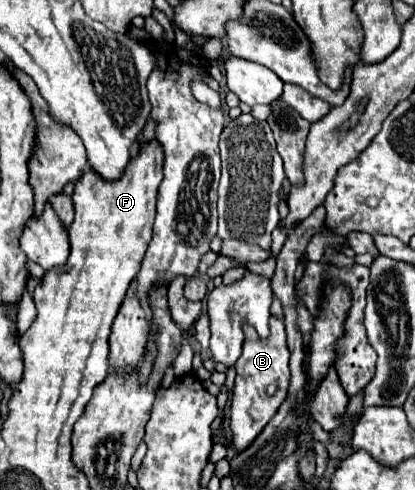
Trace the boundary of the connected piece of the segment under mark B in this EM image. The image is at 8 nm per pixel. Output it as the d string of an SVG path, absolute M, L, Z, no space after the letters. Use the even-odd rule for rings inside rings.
M272 316L270 320L270 336L260 340L252 326L244 326L244 348L242 356L236 362L236 386L232 390L232 406L230 406L230 430L232 430L232 448L236 454L244 452L262 432L262 428L272 420L278 412L280 404L286 400L288 384L290 384L290 370L288 370L288 346L286 346L286 332L284 322ZM274 384L276 394L268 396L266 386Z

